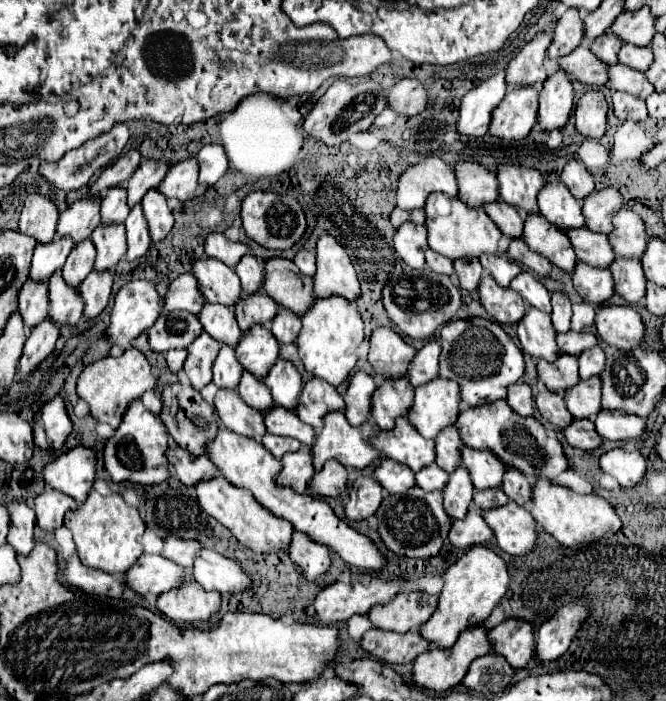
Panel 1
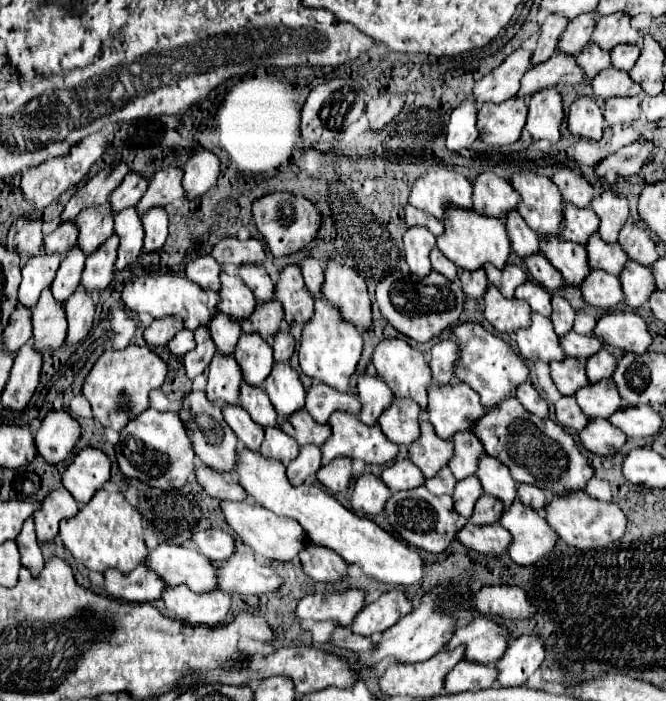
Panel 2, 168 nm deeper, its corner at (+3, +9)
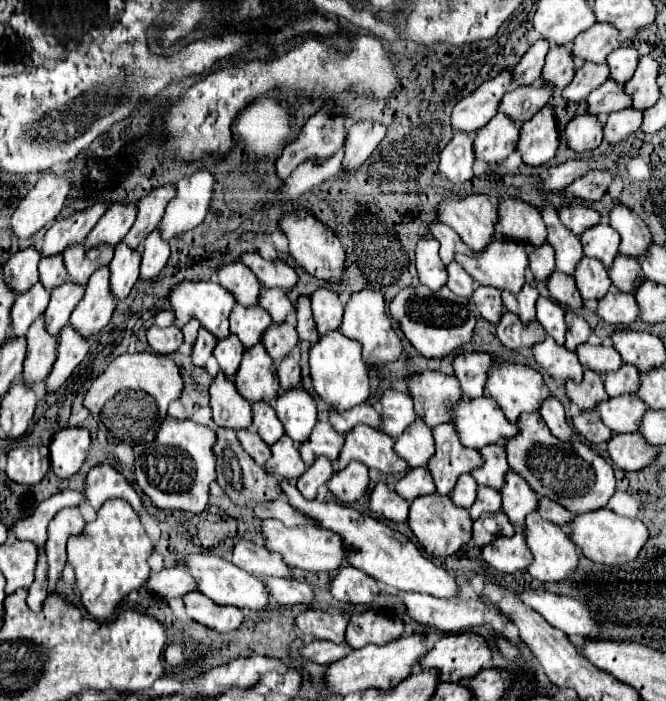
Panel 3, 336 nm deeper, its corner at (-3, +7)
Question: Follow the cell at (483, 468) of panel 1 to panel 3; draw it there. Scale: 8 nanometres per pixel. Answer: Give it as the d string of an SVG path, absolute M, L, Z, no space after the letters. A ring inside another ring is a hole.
M510 471L506 475L506 485L500 493L502 493L502 503L504 503L504 513L508 515L510 523L514 523L514 529L524 533L526 515L538 509L538 499L534 491L528 487L528 483L520 475Z

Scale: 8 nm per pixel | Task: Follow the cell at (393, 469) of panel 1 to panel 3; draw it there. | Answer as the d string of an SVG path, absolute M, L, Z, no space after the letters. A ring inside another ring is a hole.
M418 467L418 469L410 469L398 483L396 483L396 493L402 495L408 503L412 503L412 499L422 497L422 495L430 495L434 493L434 481L432 475L428 471L428 467Z

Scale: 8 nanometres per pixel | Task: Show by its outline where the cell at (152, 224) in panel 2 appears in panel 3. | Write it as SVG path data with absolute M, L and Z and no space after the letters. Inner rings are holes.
M152 231L144 241L142 263L140 263L140 279L142 281L154 279L166 267L168 257L170 257L168 243L158 235L158 231Z

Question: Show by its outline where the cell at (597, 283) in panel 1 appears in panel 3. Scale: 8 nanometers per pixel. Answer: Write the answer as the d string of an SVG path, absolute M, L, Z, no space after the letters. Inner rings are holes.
M612 287L606 293L606 297L600 299L598 315L606 323L612 323L618 327L630 327L638 319L640 307L632 293L622 293L616 287Z

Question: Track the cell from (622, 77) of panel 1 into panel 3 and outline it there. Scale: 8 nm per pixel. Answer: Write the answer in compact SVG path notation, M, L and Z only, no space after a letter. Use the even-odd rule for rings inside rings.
M608 79L604 85L594 89L588 95L588 113L600 115L600 113L612 113L630 107L630 97L624 93L624 89Z

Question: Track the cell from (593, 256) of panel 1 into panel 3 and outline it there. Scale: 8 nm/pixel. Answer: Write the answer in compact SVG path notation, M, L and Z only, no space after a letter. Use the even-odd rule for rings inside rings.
M618 255L608 273L610 273L610 279L612 279L614 287L620 289L622 293L636 293L638 283L642 281L640 263L634 261L634 257Z

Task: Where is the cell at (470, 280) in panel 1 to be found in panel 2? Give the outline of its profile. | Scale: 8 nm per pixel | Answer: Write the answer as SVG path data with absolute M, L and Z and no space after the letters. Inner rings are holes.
M476 269L476 273L462 271L462 273L460 273L460 281L462 281L464 293L470 295L472 299L482 297L484 291L486 291L486 287L488 287L488 279L486 279L484 269Z

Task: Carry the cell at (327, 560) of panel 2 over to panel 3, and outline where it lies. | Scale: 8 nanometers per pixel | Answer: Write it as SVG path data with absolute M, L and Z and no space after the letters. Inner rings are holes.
M342 567L332 579L332 595L350 605L370 607L378 593L378 583L356 567Z

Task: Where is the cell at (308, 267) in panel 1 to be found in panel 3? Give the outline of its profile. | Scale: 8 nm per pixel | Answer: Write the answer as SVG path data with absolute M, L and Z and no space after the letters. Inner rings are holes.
M318 289L312 295L312 311L314 311L314 321L318 325L320 335L334 331L334 329L340 329L344 307L334 291Z

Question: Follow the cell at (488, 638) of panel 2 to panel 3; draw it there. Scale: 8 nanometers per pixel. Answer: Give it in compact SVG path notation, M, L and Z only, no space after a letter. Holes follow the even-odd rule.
M466 631L444 635L418 663L422 669L438 669L440 681L458 683L462 679L474 677L490 661L488 643Z

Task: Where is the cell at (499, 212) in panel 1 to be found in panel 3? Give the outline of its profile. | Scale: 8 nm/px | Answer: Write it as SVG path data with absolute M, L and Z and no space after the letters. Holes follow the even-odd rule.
M544 243L542 247L530 249L530 269L534 273L534 277L542 283L546 283L546 279L550 279L550 275L556 271L556 263L554 263L554 249Z

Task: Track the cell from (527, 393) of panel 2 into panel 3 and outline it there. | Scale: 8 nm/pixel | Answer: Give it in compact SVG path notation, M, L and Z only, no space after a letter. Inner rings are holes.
M548 397L548 399L542 403L542 407L540 407L540 415L542 415L542 419L546 421L548 429L552 431L552 435L554 435L556 439L576 441L576 439L572 439L574 429L568 425L568 421L566 421L566 413L564 413L564 407L560 405L558 399Z

